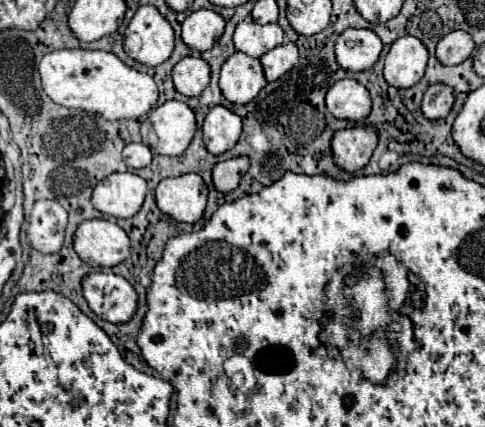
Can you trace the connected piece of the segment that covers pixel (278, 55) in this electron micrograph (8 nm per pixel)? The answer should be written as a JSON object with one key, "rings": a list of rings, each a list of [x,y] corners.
{"rings":[[[286,40],[284,44],[268,50],[262,58],[262,68],[264,68],[264,76],[268,82],[278,80],[284,72],[288,72],[296,62],[298,62],[298,48],[292,40]]]}

